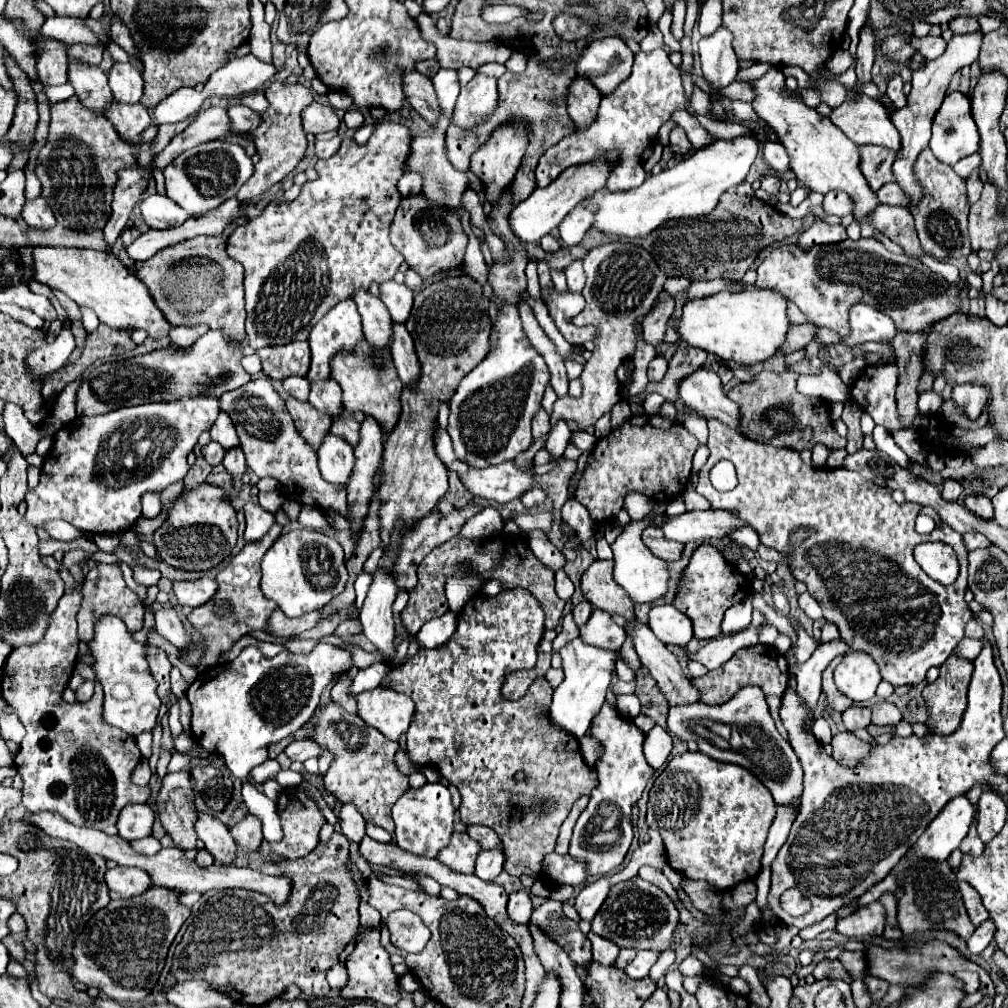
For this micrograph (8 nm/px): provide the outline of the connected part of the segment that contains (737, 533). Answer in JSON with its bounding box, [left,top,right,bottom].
[728,526,760,550]

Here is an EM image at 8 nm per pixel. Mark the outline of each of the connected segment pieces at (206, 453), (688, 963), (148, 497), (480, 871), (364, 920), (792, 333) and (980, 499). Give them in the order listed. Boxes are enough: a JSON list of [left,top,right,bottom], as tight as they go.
[[202,442,224,466],[678,956,706,976],[142,492,162,518],[476,848,504,882],[360,900,380,926],[772,322,816,358],[964,494,994,520]]

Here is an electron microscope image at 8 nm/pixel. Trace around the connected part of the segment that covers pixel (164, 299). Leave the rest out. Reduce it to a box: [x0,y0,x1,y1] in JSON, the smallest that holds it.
[136,222,246,342]

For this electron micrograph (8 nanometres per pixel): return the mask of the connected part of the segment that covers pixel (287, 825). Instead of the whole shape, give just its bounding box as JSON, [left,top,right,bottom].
[258,786,326,860]

